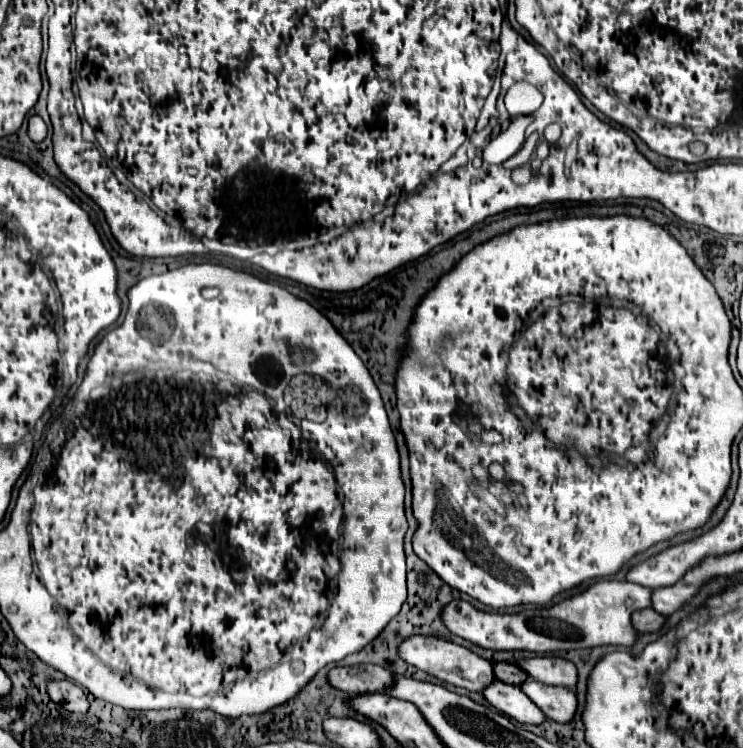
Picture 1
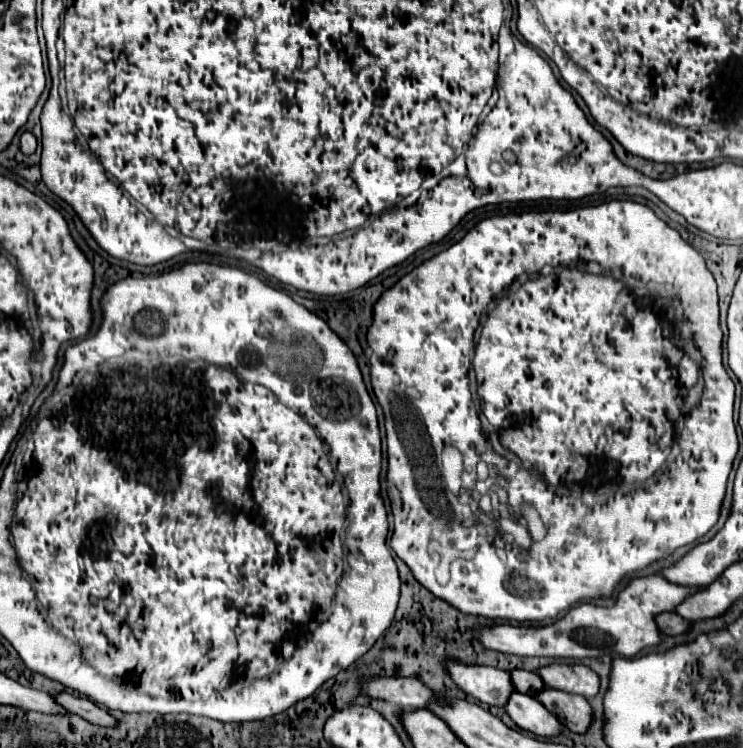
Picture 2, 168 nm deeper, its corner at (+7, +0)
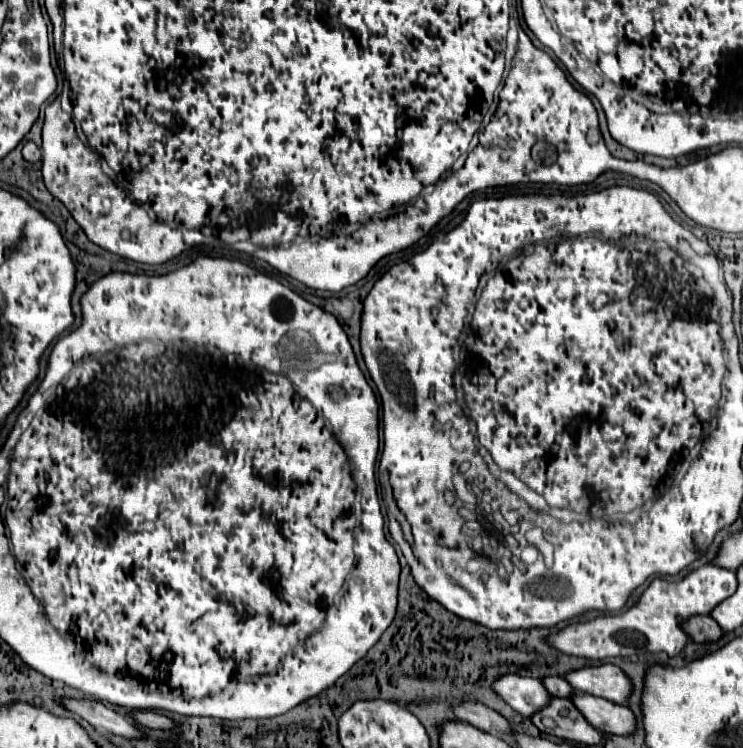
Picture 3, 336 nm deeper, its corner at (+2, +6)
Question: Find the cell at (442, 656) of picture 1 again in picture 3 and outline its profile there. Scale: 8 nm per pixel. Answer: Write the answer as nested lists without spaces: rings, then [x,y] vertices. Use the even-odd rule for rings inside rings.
[[[518,674],[502,676],[502,680],[496,680],[494,690],[522,716],[530,718],[536,712],[540,712],[544,706],[550,704],[552,696],[544,688],[544,684],[536,678],[522,678]]]

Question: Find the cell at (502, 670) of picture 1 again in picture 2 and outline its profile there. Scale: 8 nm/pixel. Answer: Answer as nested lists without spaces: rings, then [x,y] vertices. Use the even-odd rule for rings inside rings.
[[[511,670],[511,682],[515,686],[517,692],[521,694],[529,694],[529,696],[535,696],[539,694],[539,690],[545,688],[543,680],[535,674],[535,672],[527,672],[527,670]]]

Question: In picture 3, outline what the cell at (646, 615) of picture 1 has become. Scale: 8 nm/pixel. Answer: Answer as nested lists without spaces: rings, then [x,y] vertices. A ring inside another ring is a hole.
[[[692,616],[682,628],[694,642],[716,642],[724,636],[724,630],[712,616]]]

